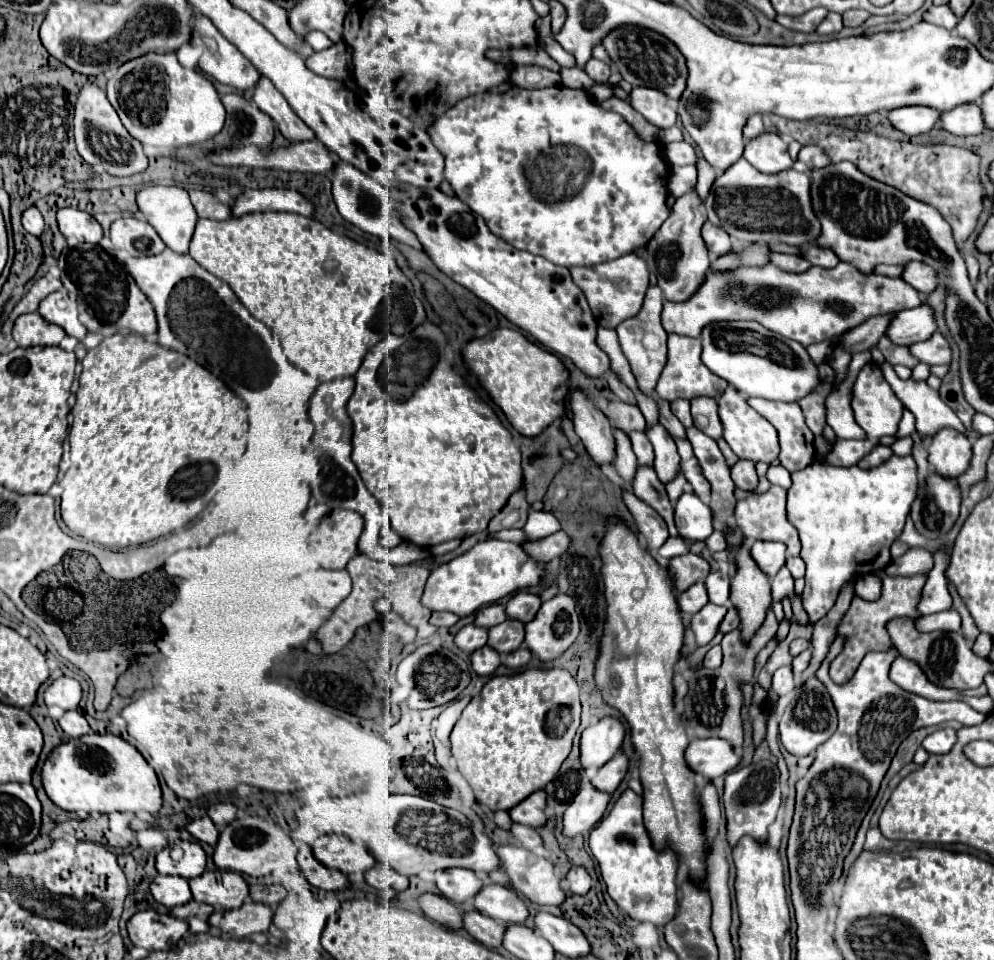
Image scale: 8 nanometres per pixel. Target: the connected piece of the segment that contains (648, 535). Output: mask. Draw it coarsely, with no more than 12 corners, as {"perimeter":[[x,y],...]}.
{"perimeter":[[624,492],[646,548],[656,554],[668,538],[662,516],[636,500],[632,492]]}

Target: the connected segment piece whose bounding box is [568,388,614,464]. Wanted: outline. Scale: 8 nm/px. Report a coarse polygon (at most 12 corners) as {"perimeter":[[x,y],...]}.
{"perimeter":[[578,388],[568,394],[574,430],[598,464],[614,458],[610,420]]}

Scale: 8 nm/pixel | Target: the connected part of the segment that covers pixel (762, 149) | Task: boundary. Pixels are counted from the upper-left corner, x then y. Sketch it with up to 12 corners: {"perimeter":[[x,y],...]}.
{"perimeter":[[776,132],[746,142],[744,158],[764,174],[794,166]]}

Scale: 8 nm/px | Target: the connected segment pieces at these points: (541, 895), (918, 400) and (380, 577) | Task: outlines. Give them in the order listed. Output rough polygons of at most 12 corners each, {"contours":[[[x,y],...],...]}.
{"contours":[[[500,846],[500,870],[534,904],[562,904],[552,862]],[[884,362],[884,378],[916,416],[916,432],[968,432],[926,382],[900,380]],[[354,556],[352,592],[318,628],[326,654],[340,652],[376,618],[374,600],[432,634],[420,604],[428,570]]]}

